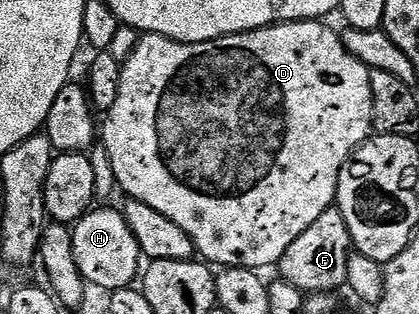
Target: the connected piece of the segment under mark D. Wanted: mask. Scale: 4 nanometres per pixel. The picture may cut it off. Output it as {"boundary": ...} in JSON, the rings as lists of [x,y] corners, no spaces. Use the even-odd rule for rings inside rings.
{"boundary":[[[282,20],[273,26],[249,30],[217,38],[211,42],[177,42],[159,34],[142,34],[132,56],[122,63],[120,96],[116,104],[105,115],[106,123],[100,126],[100,142],[106,145],[110,157],[110,170],[122,185],[127,199],[148,204],[160,216],[168,216],[172,224],[180,224],[194,241],[194,249],[207,263],[218,268],[234,267],[257,272],[277,267],[279,260],[292,248],[292,240],[324,212],[335,205],[338,196],[338,174],[350,155],[371,137],[374,130],[374,105],[370,70],[356,56],[352,56],[349,45],[322,20]]]}

